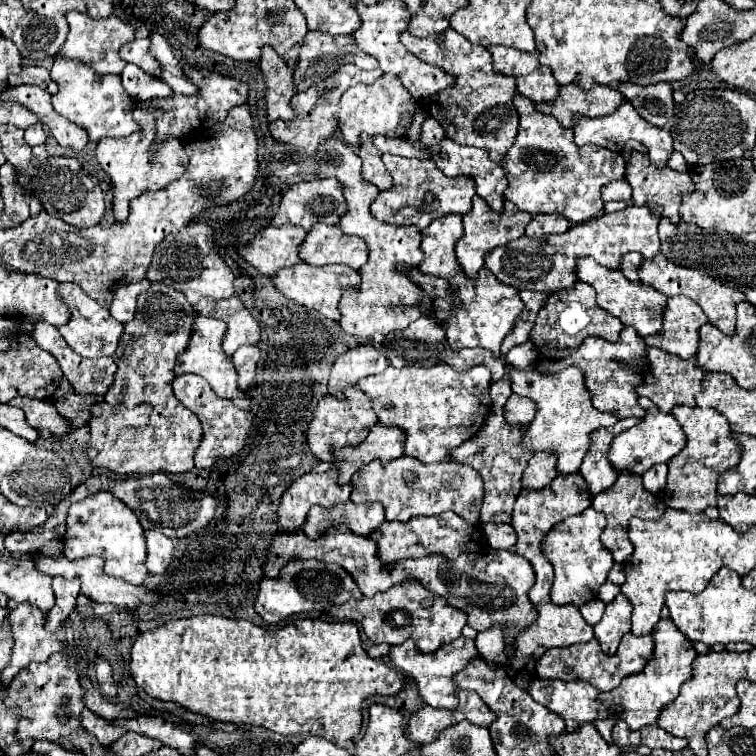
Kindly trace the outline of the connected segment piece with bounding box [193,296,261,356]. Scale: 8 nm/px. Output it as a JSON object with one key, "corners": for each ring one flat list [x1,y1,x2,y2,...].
{"corners":[[231,296,227,300,201,298,199,304,193,308,197,314,217,318,217,320,223,320,227,324,227,332,223,338,223,350,227,352,227,356,233,356,233,352,239,346,259,342,261,328,237,296]]}

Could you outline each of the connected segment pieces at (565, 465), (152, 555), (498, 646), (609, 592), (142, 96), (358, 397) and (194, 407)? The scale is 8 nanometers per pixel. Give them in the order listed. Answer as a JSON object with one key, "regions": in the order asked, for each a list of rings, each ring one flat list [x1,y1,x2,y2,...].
{"regions":[[[507,368,509,372,509,380,511,380,511,392,531,398,535,402,535,418,531,420,531,424,527,426,525,434,523,434,523,448,529,448,529,452,537,454,541,450,549,450,555,452,557,456,557,464,555,470,557,474,573,474,577,472,587,448,589,448,589,434,597,428,603,426,613,426,617,422,615,416,611,414,603,414,599,410,593,408,593,404,589,404,589,394,583,388,583,378,581,378,581,370,579,368,565,368,561,372,557,372,555,376,549,374,539,374,537,370,515,370,515,368]],[[145,530,147,542,147,570,151,574,163,574,173,558,173,542,159,530]],[[493,626,485,632,479,632,475,638,475,646,487,660,497,660,507,666,507,658,505,658,505,650,503,650,503,634,497,626]],[[607,580,607,582,599,588,599,594,597,594,597,596,599,596,605,604,609,604,619,592,621,592,621,586,619,586,619,584,613,584,613,582]],[[133,64,125,66,121,78,123,78,123,86,135,100,149,100,155,96,171,96,173,94,173,90,161,78,149,76]],[[347,388,345,392,345,398,343,400,337,400,333,398,331,394,323,396,317,406,315,406,315,412,313,412,313,418,309,420,307,424,307,430,305,430,305,442,309,446,309,450,315,454,317,460,323,460,323,462,329,462,333,460,333,454,329,452,331,446,343,446,343,444,359,444,365,436,367,436,367,428,377,424,377,416,371,408,371,400,359,392,357,388]],[[181,374,173,380,173,392,175,396,181,400,183,406,187,406,191,412,197,414,201,426,203,426,203,436,201,442,195,450,195,466,197,468,211,468,217,460,229,458,235,452,241,450,241,446,245,444,247,436,249,436,249,428,251,428,251,414,245,408,237,408,231,400,219,398,209,384,205,382,205,378,195,376,195,374]]]}

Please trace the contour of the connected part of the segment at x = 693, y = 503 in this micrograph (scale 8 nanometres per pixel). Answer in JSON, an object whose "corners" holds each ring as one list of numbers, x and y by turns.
{"corners":[[675,406,671,410,675,420,681,424,687,444,685,452,679,452,673,460,669,460,667,486,661,492,661,500,669,508,677,508,689,514,699,514,709,506,717,506,717,476,723,470,733,468,739,462,739,444,731,438,729,424,725,416,721,416,713,408,689,408]]}

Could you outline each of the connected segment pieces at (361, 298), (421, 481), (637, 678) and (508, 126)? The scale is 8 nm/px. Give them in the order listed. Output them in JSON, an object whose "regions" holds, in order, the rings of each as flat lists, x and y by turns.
{"regions":[[[337,136,325,138,317,148,315,160,319,164,319,168,317,168,319,178,337,178,343,184,347,212,339,220,341,232,355,234,355,236,363,238,369,248,369,260,359,270,361,272,361,288,357,288,357,292,345,292,345,296,341,298,341,320,339,320,341,328,347,334,361,336,361,338,369,338,375,332,385,336,393,330,407,328,409,322,413,322,421,316,421,312,417,308,417,304,421,300,421,290,407,276,399,274,395,270,395,264,405,262,411,266,419,266,419,262,423,260,423,252,419,248,419,242,421,242,419,230,415,226,389,226,389,224,373,218,369,204,377,198,379,188,369,184,361,176,361,158,341,138,337,138]],[[411,456,395,458,389,464,381,464,381,460,373,460,353,476,351,484,353,484,351,500,381,502,387,520,407,522,413,516,443,514,451,510,459,514,467,524,479,524,483,482,481,476,465,464,457,464,457,462,421,464,417,458]],[[671,618,659,620,651,636,655,640,655,648,653,648,653,656,649,658,645,670,639,674,627,676,617,688,599,694,601,702,611,702,621,708,621,712,617,712,617,720,627,722,627,726,633,730,639,730,643,726,657,722,661,708,673,702,679,694,679,686,691,678,693,660,697,658,693,642,687,636,681,636,681,632,675,628]],[[451,27,428,38,415,38,405,30,401,34,401,42,419,60,429,62,455,76,455,84,439,92,437,100,425,106,429,116,441,122,441,126,445,128,445,136,463,146,485,148,491,160,499,162,515,142,519,126,519,116,513,108,513,94,517,92,513,76,495,74,491,54,483,50,483,46,471,46,467,38,459,36,459,32]]]}

